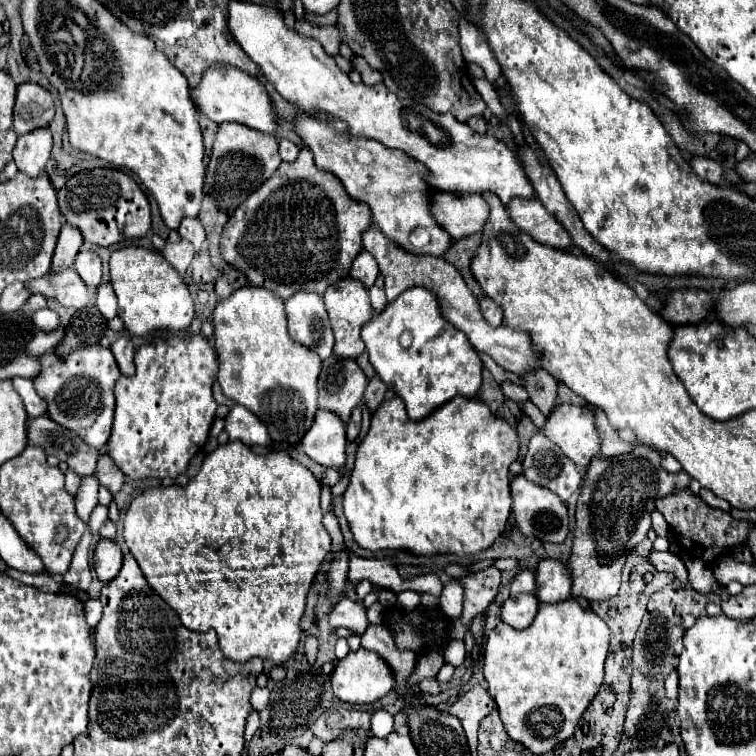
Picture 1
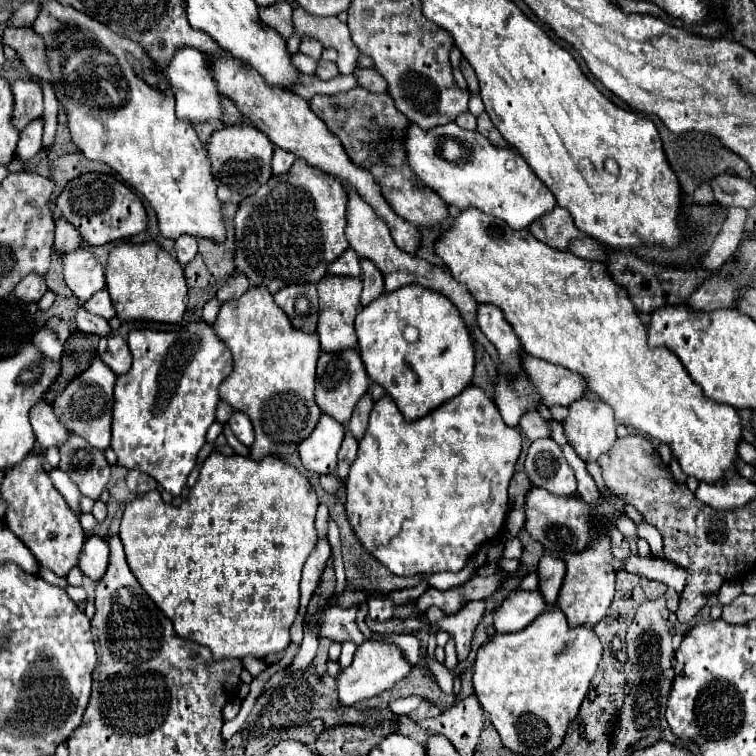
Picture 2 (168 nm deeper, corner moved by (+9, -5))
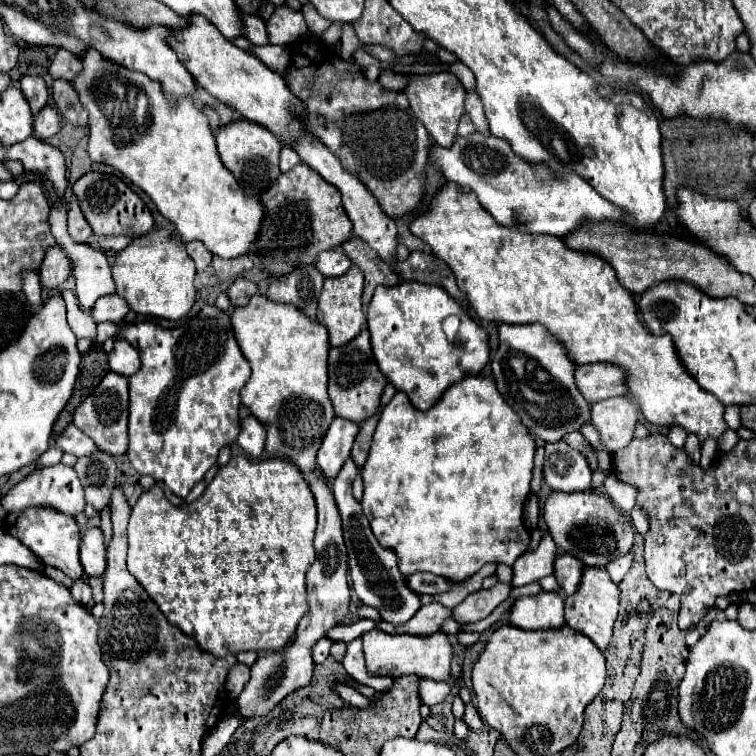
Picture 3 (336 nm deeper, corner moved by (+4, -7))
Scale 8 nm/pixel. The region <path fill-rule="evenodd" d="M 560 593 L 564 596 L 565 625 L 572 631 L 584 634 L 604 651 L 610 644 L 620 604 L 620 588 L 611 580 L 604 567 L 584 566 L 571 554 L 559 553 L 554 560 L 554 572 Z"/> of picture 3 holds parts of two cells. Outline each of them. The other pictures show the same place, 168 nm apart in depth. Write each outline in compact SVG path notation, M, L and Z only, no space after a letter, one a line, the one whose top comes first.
M559 553L556 555L553 575L555 575L557 583L559 583L560 593L564 597L571 596L576 592L583 568L583 562L571 554Z
M584 566L576 592L564 597L565 625L572 631L584 634L604 651L610 644L620 604L620 588L611 580L604 567Z

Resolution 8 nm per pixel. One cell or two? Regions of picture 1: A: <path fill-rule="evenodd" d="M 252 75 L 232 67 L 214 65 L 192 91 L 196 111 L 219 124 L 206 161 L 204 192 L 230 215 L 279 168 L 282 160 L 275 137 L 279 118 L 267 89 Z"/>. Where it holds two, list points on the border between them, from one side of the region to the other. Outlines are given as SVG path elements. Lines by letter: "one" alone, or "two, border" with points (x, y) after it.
A: two, border (219, 124), (226, 121), (236, 121), (274, 136)

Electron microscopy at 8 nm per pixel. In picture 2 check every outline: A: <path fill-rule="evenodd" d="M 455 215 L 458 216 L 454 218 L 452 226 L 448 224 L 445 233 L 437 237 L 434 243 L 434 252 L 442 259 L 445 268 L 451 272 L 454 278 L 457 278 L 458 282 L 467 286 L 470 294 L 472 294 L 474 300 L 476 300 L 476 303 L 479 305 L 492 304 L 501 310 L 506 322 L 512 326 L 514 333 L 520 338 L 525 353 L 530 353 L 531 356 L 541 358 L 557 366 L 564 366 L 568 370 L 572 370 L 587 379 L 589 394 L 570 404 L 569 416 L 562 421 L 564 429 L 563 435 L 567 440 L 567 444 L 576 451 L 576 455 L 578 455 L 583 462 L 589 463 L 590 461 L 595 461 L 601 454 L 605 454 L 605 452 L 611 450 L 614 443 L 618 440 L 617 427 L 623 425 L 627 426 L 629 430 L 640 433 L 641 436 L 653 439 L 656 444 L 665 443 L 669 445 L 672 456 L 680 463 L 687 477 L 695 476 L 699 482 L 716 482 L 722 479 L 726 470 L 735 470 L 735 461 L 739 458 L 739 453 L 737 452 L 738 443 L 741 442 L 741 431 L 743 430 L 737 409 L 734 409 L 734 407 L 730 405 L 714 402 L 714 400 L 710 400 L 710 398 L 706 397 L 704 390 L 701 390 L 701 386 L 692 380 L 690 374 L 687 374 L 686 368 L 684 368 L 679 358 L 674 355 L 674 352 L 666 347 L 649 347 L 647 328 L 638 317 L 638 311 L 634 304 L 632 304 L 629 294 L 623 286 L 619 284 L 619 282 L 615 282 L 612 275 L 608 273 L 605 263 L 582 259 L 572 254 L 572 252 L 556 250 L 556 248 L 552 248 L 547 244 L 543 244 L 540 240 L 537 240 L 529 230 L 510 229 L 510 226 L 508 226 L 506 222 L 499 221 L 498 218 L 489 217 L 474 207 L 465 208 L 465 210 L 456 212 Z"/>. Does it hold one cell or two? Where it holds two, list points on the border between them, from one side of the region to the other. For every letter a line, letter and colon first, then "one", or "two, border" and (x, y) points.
A: two, border (589, 394), (596, 394), (603, 399), (612, 408), (614, 417), (619, 424)

